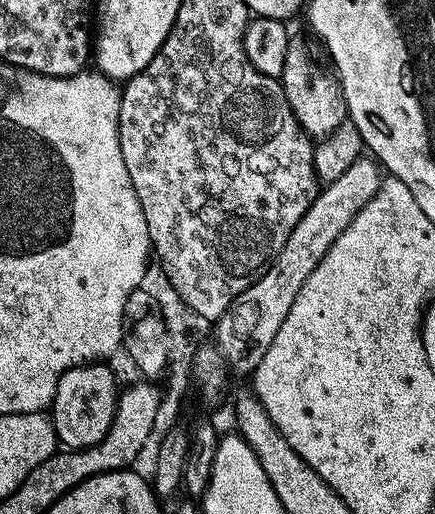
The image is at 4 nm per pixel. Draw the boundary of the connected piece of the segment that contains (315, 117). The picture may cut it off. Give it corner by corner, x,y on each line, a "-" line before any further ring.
295,38
288,39
281,83
285,90
285,98
297,122
312,138
328,136
330,132
338,130
348,119
347,104
343,100
343,89
339,87
338,79
330,71
327,72
322,72
315,65
314,58
307,53
307,48
301,41

